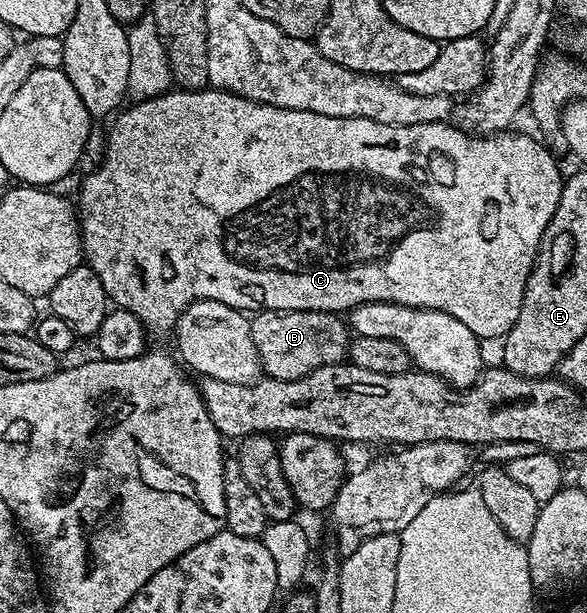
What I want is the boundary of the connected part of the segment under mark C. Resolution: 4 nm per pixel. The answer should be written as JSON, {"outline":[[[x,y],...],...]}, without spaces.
{"outline":[[[211,86],[201,91],[168,90],[163,95],[141,99],[136,102],[133,108],[126,108],[115,117],[115,120],[117,119],[116,125],[113,126],[112,133],[108,136],[108,149],[104,152],[104,165],[97,172],[90,173],[85,178],[84,185],[81,188],[79,185],[78,217],[80,231],[83,233],[83,255],[86,257],[86,264],[101,279],[107,299],[117,309],[133,312],[138,319],[143,321],[147,331],[152,334],[154,332],[171,333],[176,327],[176,317],[181,316],[185,308],[195,300],[217,300],[226,306],[247,310],[252,314],[261,310],[306,310],[307,312],[344,314],[360,304],[394,303],[401,304],[404,307],[445,311],[446,314],[458,318],[463,325],[468,326],[474,335],[479,338],[485,338],[485,336],[503,337],[505,333],[510,331],[519,314],[520,304],[523,302],[524,288],[528,284],[532,255],[534,255],[534,250],[538,248],[540,239],[543,237],[541,227],[548,221],[550,209],[559,200],[565,182],[565,177],[560,176],[560,168],[556,165],[557,157],[540,140],[538,142],[534,137],[523,136],[520,132],[514,132],[515,130],[498,132],[496,135],[473,135],[462,131],[462,129],[453,128],[448,122],[398,126],[397,124],[374,122],[370,118],[362,118],[361,116],[327,116],[326,114],[314,114],[313,112],[299,112],[298,110],[286,110],[269,104],[255,104],[252,100],[236,96],[232,92],[219,91]]]}

